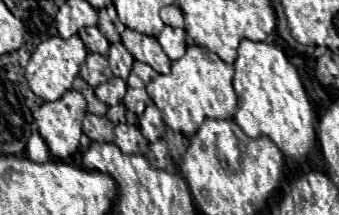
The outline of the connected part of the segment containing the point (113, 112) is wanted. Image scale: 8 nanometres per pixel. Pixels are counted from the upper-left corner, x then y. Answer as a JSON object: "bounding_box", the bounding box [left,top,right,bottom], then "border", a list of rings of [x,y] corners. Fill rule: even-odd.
{"bounding_box":[107,103,126,125],"border":[[[123,103],[115,105],[115,107],[109,107],[107,117],[109,117],[115,125],[119,123],[126,123],[126,108]]]}

